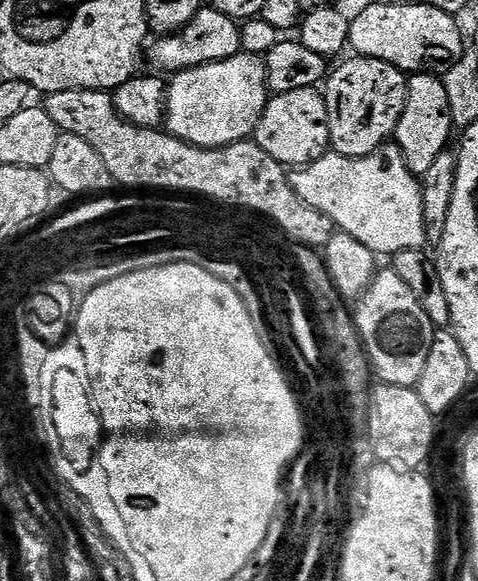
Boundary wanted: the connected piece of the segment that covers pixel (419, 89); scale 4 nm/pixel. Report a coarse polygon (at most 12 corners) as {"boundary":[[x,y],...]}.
{"boundary":[[438,75],[407,76],[394,143],[416,178],[448,151],[453,123]]}

